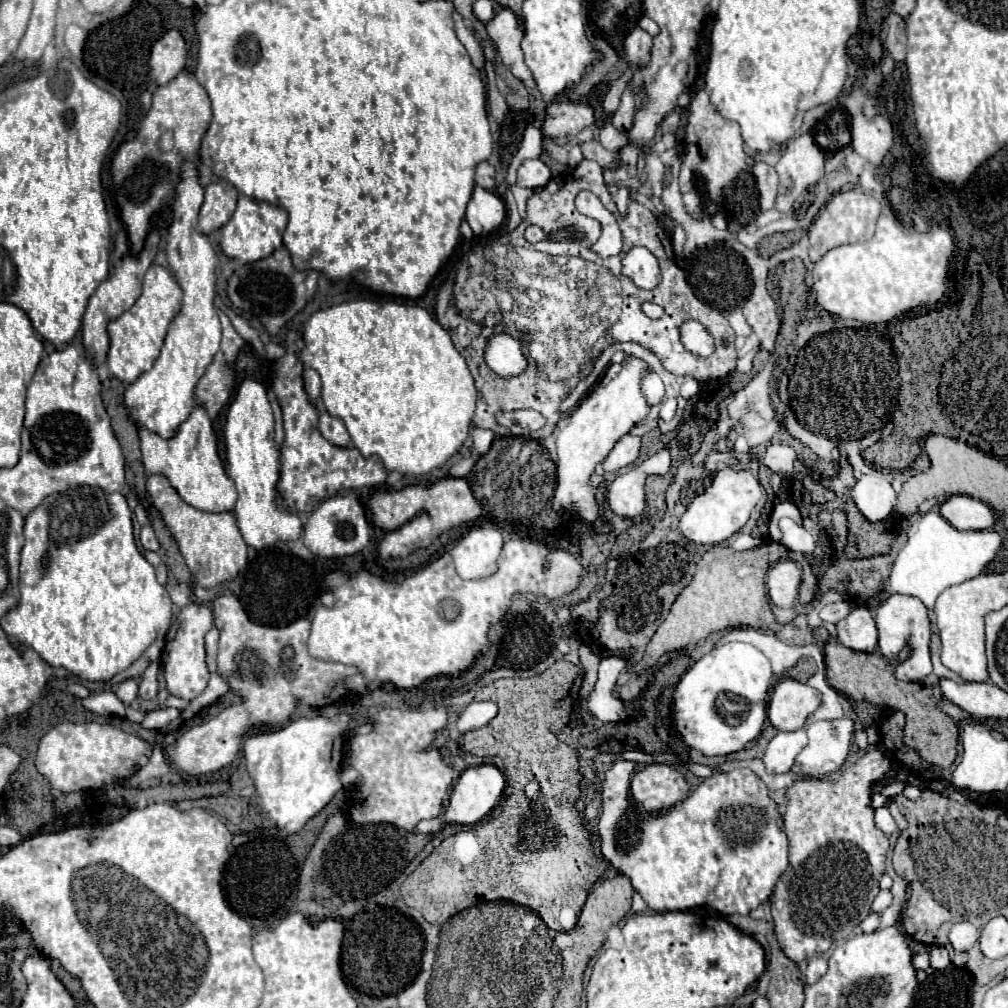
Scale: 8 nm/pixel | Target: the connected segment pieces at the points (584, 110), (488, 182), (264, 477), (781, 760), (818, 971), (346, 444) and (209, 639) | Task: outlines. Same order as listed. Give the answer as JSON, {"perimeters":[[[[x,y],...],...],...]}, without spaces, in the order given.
{"perimeters":[[[[554,102],[546,108],[544,136],[554,138],[560,144],[572,140],[582,128],[592,126],[596,120],[594,108],[588,104],[570,104],[570,102]]],[[[488,162],[478,164],[478,168],[476,168],[476,184],[482,186],[484,190],[494,190],[494,186],[496,186],[496,170],[494,170],[494,166],[490,166]]],[[[244,380],[242,386],[238,388],[238,394],[228,410],[224,442],[228,476],[234,480],[238,492],[234,516],[246,544],[256,550],[262,550],[274,546],[276,542],[298,540],[302,532],[302,522],[298,514],[282,510],[276,504],[278,498],[276,484],[280,480],[280,452],[274,442],[272,406],[268,402],[266,388],[260,382]]],[[[800,728],[796,732],[778,732],[766,752],[764,752],[764,766],[766,772],[770,774],[784,774],[790,772],[794,758],[798,756],[798,752],[806,746],[806,730]]],[[[816,956],[808,962],[808,968],[806,968],[806,984],[814,984],[822,974],[826,974],[828,970],[828,962],[822,958],[822,956]]],[[[320,414],[320,424],[318,424],[318,430],[320,434],[334,446],[340,446],[340,448],[352,448],[352,442],[350,442],[350,436],[344,428],[344,422],[340,418],[332,418],[330,414]]],[[[212,628],[206,638],[204,638],[204,646],[206,646],[206,664],[210,674],[216,672],[216,650],[218,650],[218,628]]]]}

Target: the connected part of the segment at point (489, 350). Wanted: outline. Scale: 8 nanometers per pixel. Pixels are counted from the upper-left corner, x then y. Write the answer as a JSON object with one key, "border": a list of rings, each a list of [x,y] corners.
{"border":[[[498,332],[488,338],[484,348],[484,358],[486,366],[502,378],[518,376],[528,368],[528,360],[522,352],[520,340],[512,338],[506,332]]]}

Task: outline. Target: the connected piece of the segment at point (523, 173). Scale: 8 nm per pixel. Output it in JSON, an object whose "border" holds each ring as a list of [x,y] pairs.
{"border":[[[524,160],[518,168],[518,186],[520,188],[544,188],[550,180],[550,168],[542,160]]]}

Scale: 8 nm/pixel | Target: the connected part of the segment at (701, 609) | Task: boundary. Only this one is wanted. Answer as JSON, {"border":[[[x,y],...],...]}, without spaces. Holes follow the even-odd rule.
{"border":[[[714,546],[712,550],[708,550],[698,562],[692,582],[676,598],[668,618],[662,622],[662,626],[656,630],[654,638],[646,646],[644,658],[658,660],[662,654],[670,650],[680,650],[680,648],[686,648],[688,644],[702,642],[712,632],[726,630],[726,628],[738,628],[738,626],[772,630],[782,642],[788,642],[788,644],[804,642],[804,640],[810,642],[812,634],[804,632],[806,630],[804,616],[798,616],[796,620],[792,620],[792,624],[786,624],[786,626],[774,620],[770,612],[770,602],[766,596],[764,576],[766,576],[766,564],[754,562],[748,558],[744,560],[742,556],[736,558],[736,552],[730,550],[728,546]],[[736,584],[738,584],[738,590],[734,590]],[[740,588],[744,588],[744,592],[740,592]]]}

